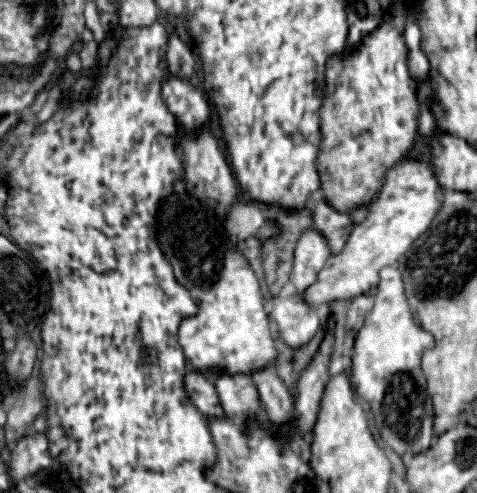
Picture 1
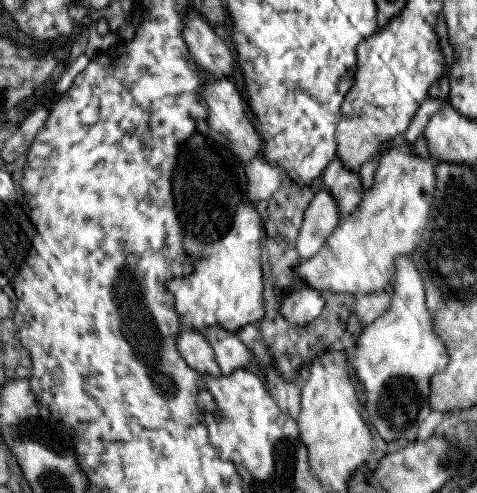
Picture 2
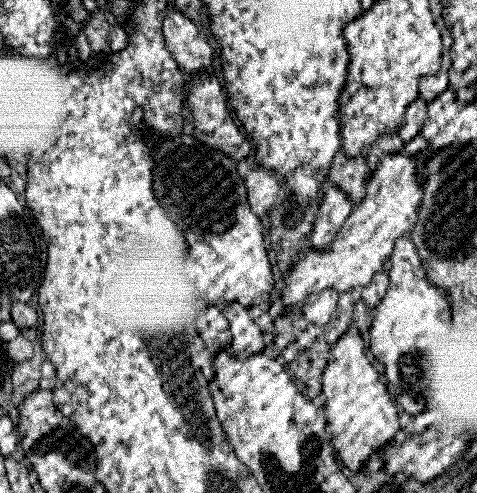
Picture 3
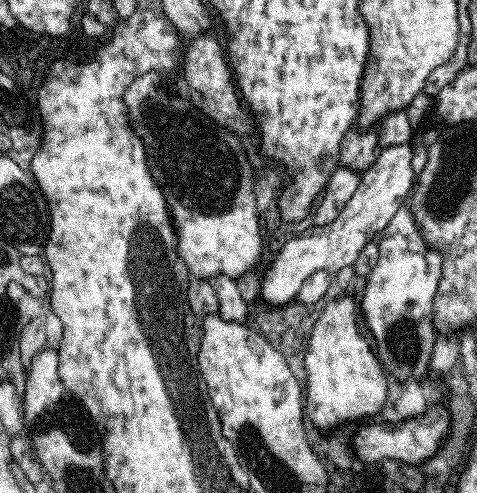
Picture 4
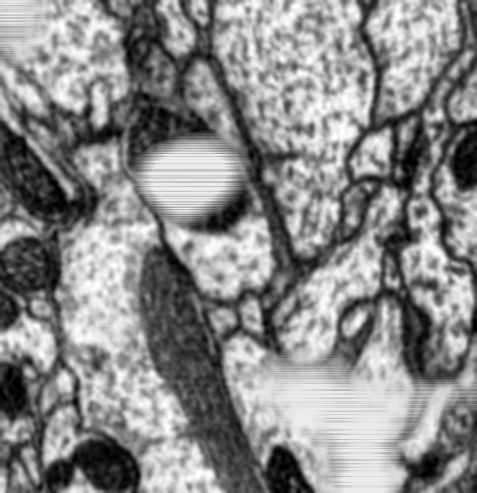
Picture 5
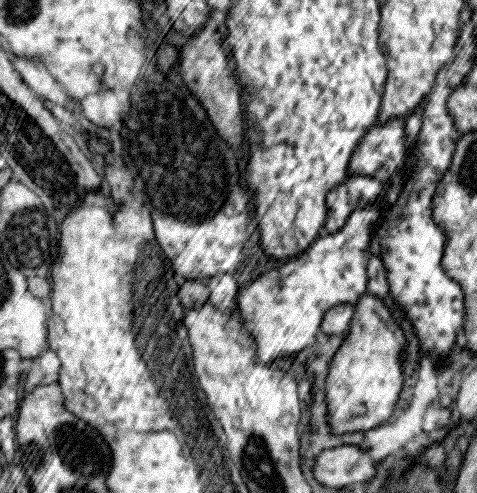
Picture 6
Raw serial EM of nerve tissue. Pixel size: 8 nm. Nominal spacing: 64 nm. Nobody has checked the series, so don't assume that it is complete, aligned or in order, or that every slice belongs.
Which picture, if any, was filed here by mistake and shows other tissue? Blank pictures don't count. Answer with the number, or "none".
none

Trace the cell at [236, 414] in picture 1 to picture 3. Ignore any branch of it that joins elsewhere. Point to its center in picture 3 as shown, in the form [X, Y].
[246, 337]

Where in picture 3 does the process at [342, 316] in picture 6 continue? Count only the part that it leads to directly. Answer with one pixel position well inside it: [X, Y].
[318, 308]

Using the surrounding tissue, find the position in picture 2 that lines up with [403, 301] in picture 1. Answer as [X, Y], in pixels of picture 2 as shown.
[419, 313]

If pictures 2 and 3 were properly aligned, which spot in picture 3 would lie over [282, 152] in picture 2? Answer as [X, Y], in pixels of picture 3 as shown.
[280, 154]

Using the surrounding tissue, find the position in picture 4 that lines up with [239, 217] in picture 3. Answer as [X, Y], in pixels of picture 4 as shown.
[243, 205]

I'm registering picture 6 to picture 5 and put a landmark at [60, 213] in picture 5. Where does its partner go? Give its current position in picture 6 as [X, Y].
[63, 181]

